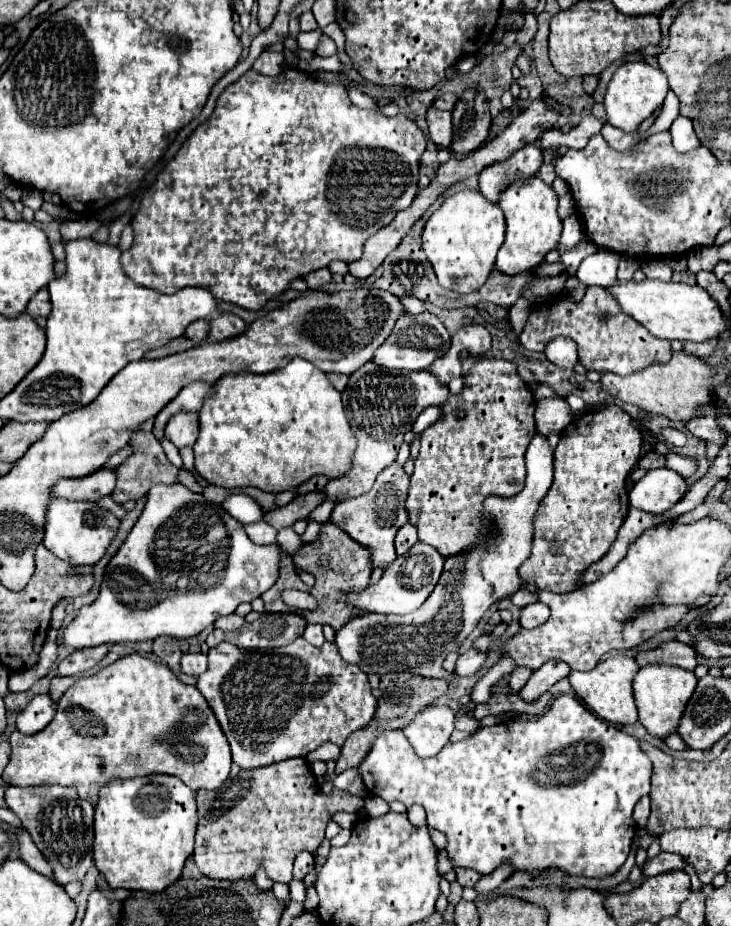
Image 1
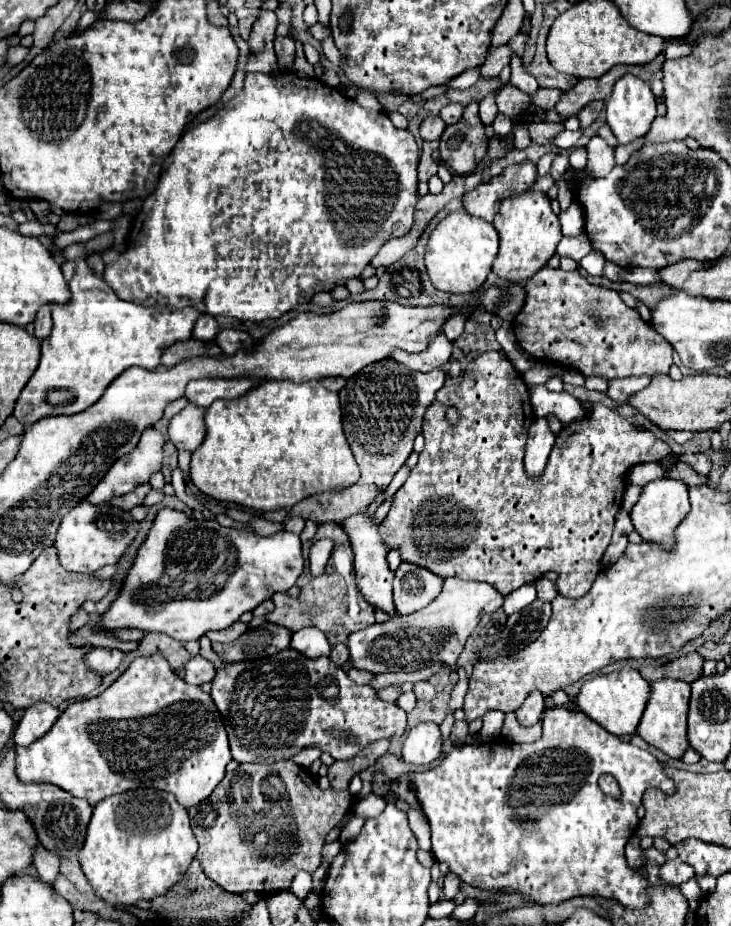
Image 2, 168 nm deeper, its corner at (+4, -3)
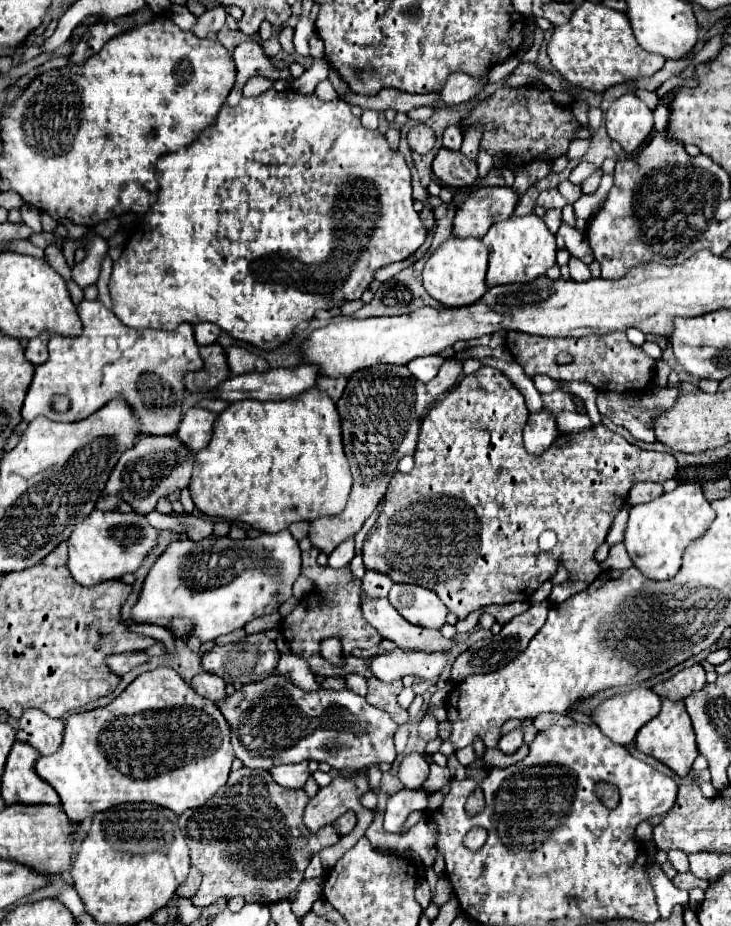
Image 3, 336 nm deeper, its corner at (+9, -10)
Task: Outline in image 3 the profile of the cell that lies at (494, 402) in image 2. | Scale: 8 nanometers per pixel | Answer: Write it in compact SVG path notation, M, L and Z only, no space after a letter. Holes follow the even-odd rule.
M483 365L473 375L465 375L441 401L437 401L429 409L429 413L425 415L423 423L421 423L417 447L415 447L415 453L413 453L415 467L409 473L395 473L393 479L389 481L389 487L387 487L385 499L383 499L383 509L381 509L373 529L367 533L367 539L365 539L365 545L363 545L363 565L365 565L365 569L389 575L393 579L393 583L411 583L411 585L419 585L419 587L435 591L439 595L439 599L447 605L447 609L457 615L457 619L467 619L467 615L471 615L473 611L477 611L485 605L493 605L493 603L513 603L513 601L529 603L531 595L545 581L549 581L555 575L559 563L571 573L571 581L591 583L601 573L601 567L595 561L593 553L601 543L605 543L605 537L611 529L615 515L627 503L629 489L639 481L663 483L663 481L675 477L677 461L671 453L643 451L637 445L627 443L621 435L609 431L605 425L593 425L587 431L579 431L575 435L563 435L555 443L551 443L551 447L545 453L529 455L523 445L523 428L528 417L529 411L523 395L513 387L513 383L501 371L487 367L487 365ZM545 529L549 529L557 535L557 545L551 551L541 551L539 545L537 545L537 539Z

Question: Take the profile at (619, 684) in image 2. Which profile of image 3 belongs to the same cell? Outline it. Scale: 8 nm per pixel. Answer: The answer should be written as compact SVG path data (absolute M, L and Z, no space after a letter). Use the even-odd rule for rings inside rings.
M647 687L615 695L593 711L593 721L615 743L629 745L637 731L661 711L661 697Z

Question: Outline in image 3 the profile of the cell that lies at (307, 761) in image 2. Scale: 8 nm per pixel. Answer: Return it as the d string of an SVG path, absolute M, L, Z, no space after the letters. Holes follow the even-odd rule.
M307 761L293 763L293 765L279 765L279 767L273 767L269 773L283 787L303 787L311 775Z

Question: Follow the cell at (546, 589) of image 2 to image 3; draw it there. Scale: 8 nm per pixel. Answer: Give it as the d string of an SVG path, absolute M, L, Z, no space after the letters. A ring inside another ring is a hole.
M583 581L555 585L555 587L553 587L553 591L551 591L551 595L549 595L549 601L551 601L551 603L563 603L563 601L567 601L571 595L575 595L575 593L579 593L579 591L587 589L587 587L589 587L589 585L587 585L587 583L583 583Z

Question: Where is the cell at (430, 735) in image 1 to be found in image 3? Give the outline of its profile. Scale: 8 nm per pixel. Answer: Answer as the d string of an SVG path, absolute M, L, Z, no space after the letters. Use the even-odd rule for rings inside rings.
M411 753L399 765L399 779L407 789L419 789L429 777L429 761L425 755Z

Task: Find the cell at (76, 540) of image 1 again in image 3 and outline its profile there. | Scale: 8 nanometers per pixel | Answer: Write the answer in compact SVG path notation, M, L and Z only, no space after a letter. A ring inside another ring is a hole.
M95 509L83 523L79 523L69 537L69 571L75 581L81 585L99 585L105 581L121 579L127 573L135 573L145 557L157 545L157 529L149 525L149 521L135 513L119 513L119 511L99 511Z

